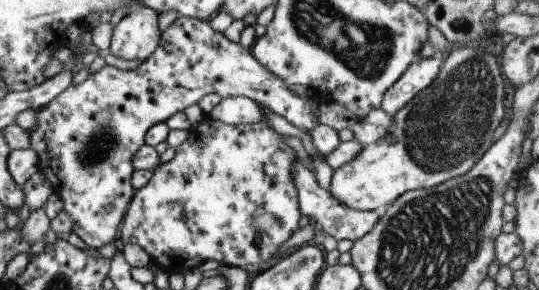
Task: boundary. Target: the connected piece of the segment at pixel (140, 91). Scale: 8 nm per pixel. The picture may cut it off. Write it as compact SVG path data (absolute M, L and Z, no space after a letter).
M179 17L165 32L161 34L161 40L157 50L144 61L138 68L138 70L119 70L118 68L105 65L98 73L90 73L88 78L82 82L82 84L72 84L68 86L64 92L59 96L52 99L49 104L37 109L36 112L36 124L26 130L30 135L30 147L36 152L38 158L39 172L50 182L53 191L62 200L62 213L61 215L67 216L71 220L72 231L78 235L82 241L84 241L89 248L99 249L106 244L118 242L119 228L126 215L128 206L134 197L135 190L132 187L131 180L132 175L135 172L132 165L136 152L145 145L145 135L147 131L156 124L166 123L174 114L184 111L191 105L199 104L200 100L207 94L215 93L218 96L224 98L242 96L256 102L259 106L269 109L272 113L283 117L287 122L290 122L293 126L300 129L306 129L312 131L317 128L318 121L318 106L314 104L312 98L306 100L306 98L300 98L298 94L295 94L290 90L289 85L283 82L280 78L277 78L274 74L271 74L254 56L251 54L251 50L248 47L242 47L240 43L230 41L224 34L216 32L210 26L207 21L189 17Z

